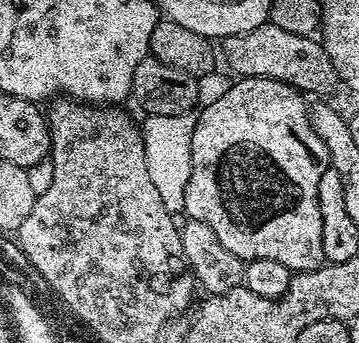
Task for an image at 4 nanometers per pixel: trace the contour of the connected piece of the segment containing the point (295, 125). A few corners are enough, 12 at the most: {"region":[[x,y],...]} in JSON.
{"region":[[240,78],[196,114],[183,213],[245,263],[325,265],[309,103]]}

